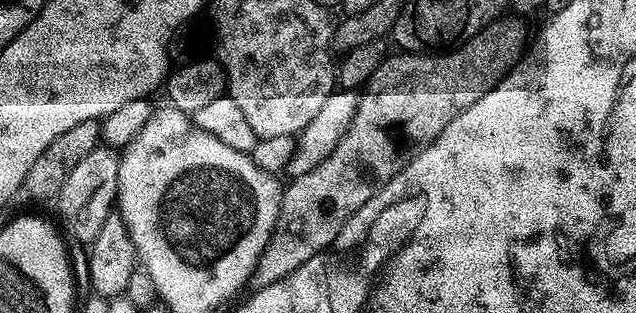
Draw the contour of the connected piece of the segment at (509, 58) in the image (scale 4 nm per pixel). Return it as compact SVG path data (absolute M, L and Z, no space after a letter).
M508 17L497 18L469 42L461 42L455 48L443 52L389 53L384 62L374 68L374 76L370 76L368 83L359 91L354 118L350 120L350 128L346 128L338 140L338 148L334 148L334 152L330 152L330 156L326 156L318 168L306 172L306 176L291 179L283 187L276 227L250 279L256 290L290 276L290 272L302 268L306 260L325 253L335 243L336 237L354 216L354 212L358 212L358 208L362 208L370 196L394 180L394 176L398 176L398 172L408 166L410 159L419 156L430 143L438 140L450 120L470 108L470 104L478 104L486 92L490 92L516 67L526 53L530 34L528 38L528 30L520 23L523 21L519 17Z

